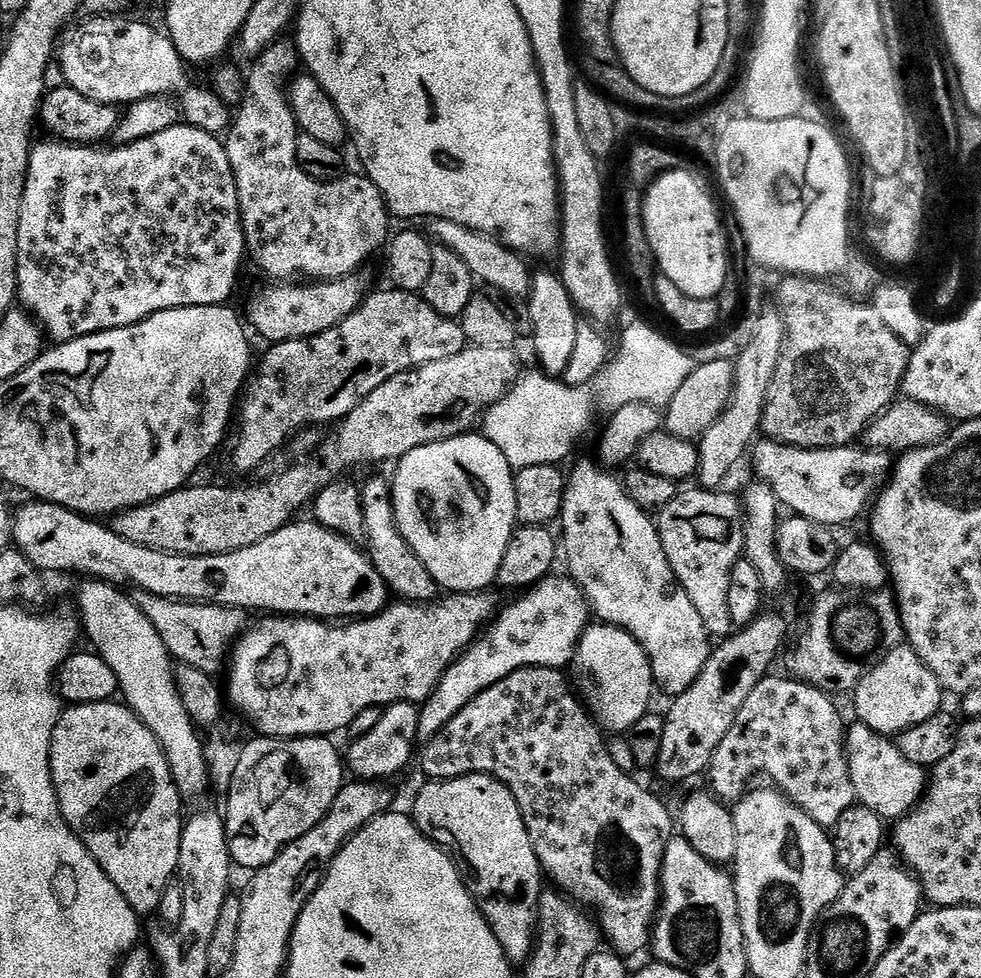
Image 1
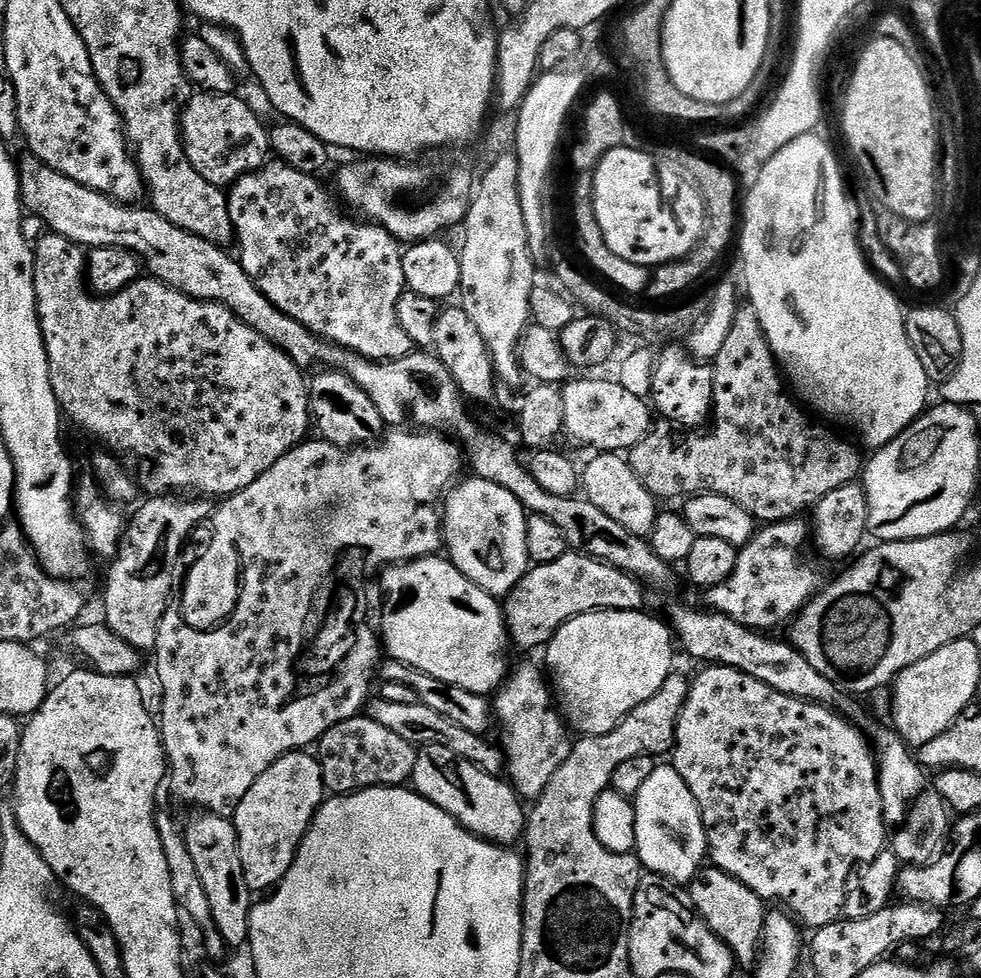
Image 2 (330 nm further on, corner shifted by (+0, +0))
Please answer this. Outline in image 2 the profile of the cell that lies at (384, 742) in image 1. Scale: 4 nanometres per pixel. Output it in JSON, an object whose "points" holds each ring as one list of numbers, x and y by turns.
{"points":[[366,714,355,716,353,720,326,730,326,734,318,742,319,748,318,759,322,766,325,789,338,796,349,796,351,792,360,792,363,788,399,788,407,785,414,774,417,749,406,742,406,738,398,738,398,734,386,730,386,726,378,726,378,722,374,722]]}

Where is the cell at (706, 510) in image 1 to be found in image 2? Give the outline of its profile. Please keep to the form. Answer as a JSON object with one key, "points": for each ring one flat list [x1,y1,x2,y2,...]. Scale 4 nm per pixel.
{"points":[[596,454,593,457,593,460,582,468,583,495,594,506,598,506,602,514,614,518,618,526,626,526,630,534,651,537,652,527,658,515,656,497,650,494,650,490,646,490,646,486,642,486,642,482,638,482,638,474,634,474,623,455]]}

